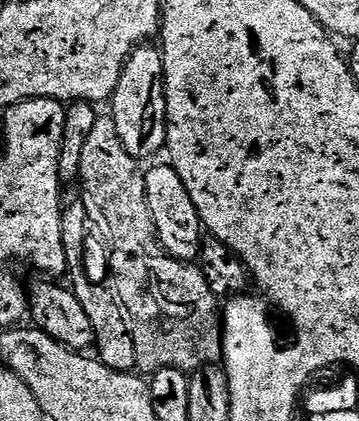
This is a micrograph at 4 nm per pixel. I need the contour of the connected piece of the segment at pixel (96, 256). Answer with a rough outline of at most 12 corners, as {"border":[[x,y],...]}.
{"border":[[64,216],[70,287],[98,358],[137,367],[136,329],[96,220]]}

